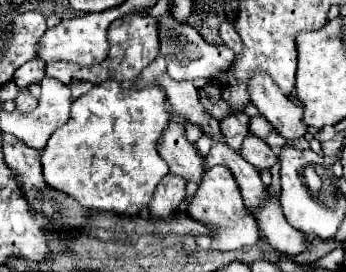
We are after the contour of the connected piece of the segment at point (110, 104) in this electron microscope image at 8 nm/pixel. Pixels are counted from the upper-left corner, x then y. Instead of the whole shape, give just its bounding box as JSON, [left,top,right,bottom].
[41,80,171,218]

